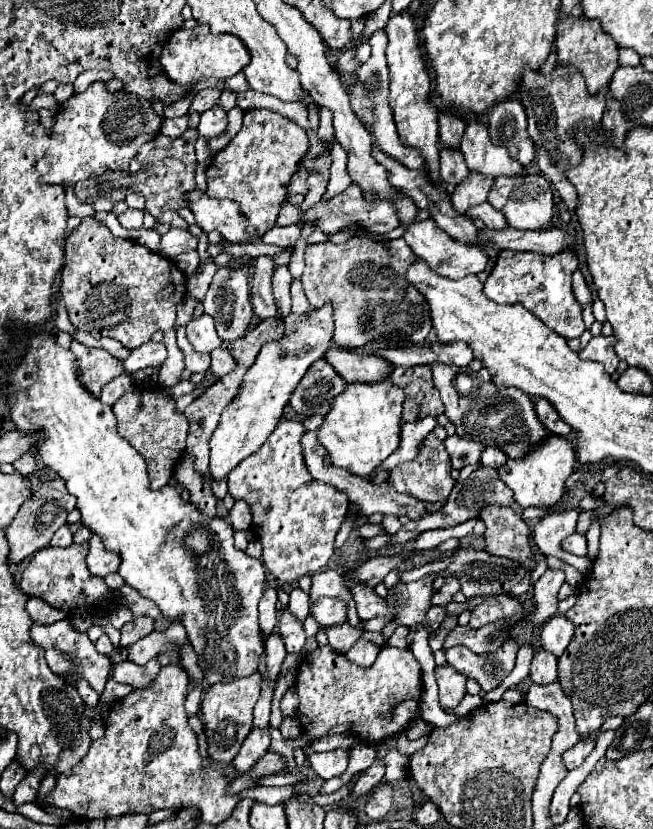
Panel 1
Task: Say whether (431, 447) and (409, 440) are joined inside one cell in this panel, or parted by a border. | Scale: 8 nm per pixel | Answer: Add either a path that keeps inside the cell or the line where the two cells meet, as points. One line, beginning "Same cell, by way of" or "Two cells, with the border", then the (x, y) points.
Two cells, with the border (391, 472), (398, 465), (416, 459), (422, 441), (428, 436), (428, 433), (433, 432)

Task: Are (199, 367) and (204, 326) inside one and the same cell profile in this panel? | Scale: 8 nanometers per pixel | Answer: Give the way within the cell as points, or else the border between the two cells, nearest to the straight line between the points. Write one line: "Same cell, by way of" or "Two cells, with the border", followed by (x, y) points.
Two cells, with the border (186, 325), (187, 338), (188, 341), (190, 341), (190, 343), (194, 346), (194, 349), (196, 349), (196, 351), (199, 351), (200, 353), (210, 354)

